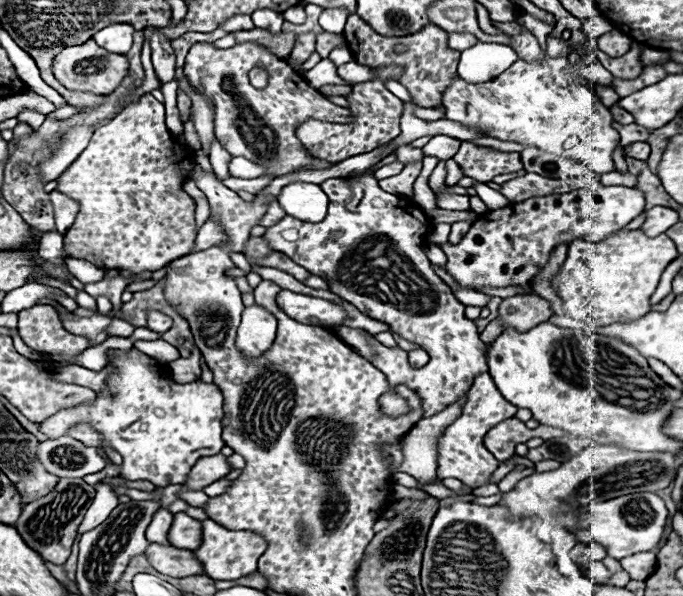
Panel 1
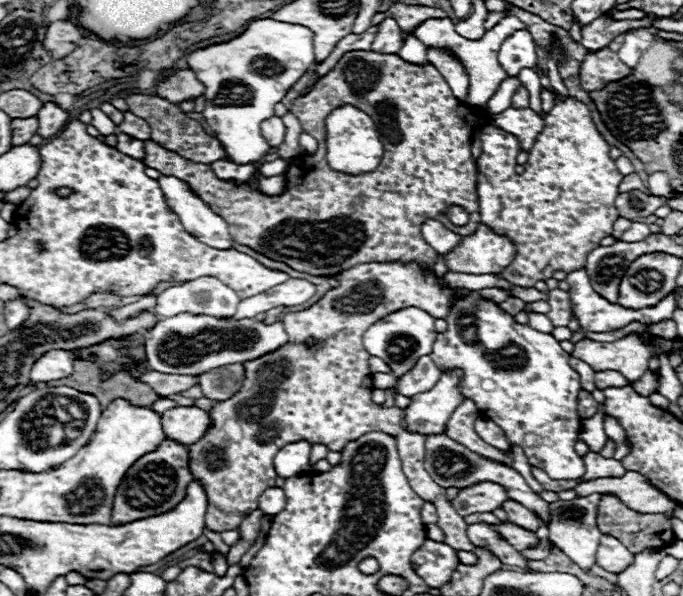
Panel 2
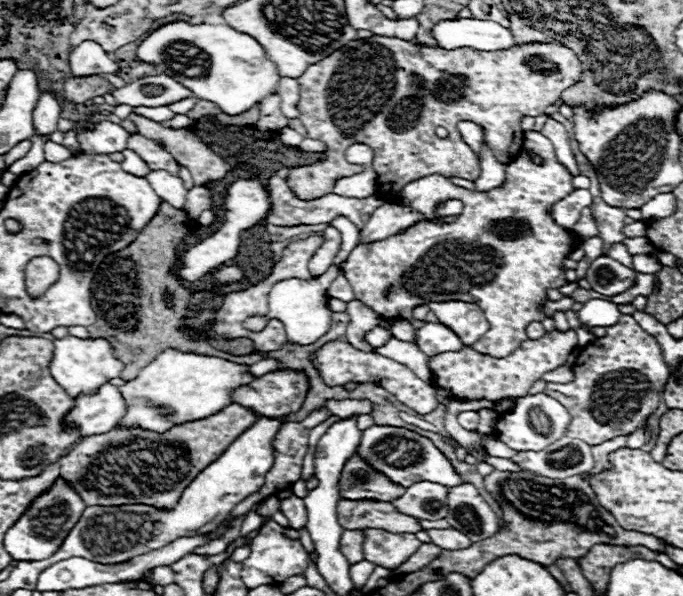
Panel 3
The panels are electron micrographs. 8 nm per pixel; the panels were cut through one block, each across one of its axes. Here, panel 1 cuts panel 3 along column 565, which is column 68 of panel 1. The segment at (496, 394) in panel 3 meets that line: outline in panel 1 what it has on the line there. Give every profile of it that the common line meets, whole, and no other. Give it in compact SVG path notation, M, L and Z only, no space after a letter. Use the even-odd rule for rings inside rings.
M38 304L18 312L18 334L32 350L48 356L64 356L68 364L76 364L76 356L92 346L86 336L66 332L50 304Z

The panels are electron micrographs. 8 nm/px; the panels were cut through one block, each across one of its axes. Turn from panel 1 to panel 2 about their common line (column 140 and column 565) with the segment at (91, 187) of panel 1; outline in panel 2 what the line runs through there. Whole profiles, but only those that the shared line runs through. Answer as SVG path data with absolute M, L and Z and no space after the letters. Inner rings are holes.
M570 96L554 100L554 108L544 118L544 130L538 134L535 144L529 150L522 176L514 172L516 156L520 152L520 144L514 136L490 125L481 130L480 139L482 154L476 164L482 222L492 226L498 234L506 234L508 238L512 236L516 246L514 262L498 276L506 278L514 286L532 288L538 280L552 278L554 270L574 272L574 268L584 268L588 252L596 248L602 238L612 234L612 224L618 218L614 200L618 196L618 184L622 182L622 174L618 172L616 162L608 156L610 146L592 122L588 106Z

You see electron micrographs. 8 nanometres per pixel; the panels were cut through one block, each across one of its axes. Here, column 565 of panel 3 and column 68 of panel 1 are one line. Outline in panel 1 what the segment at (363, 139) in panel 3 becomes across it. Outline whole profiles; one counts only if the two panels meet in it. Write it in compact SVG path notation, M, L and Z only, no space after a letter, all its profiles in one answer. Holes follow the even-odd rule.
M88 40L80 46L70 46L66 50L62 50L54 62L52 62L52 70L56 80L74 92L94 92L94 94L110 94L126 76L128 72L128 60L120 54L112 54L106 52L104 48L100 48L94 40Z

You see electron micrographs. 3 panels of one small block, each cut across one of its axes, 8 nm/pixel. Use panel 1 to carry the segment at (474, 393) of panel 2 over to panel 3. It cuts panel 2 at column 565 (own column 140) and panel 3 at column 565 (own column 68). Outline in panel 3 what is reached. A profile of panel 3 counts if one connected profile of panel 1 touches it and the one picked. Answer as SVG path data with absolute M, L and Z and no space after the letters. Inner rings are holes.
M538 392L538 394L528 394L528 396L518 398L516 406L512 410L500 414L496 420L496 434L498 434L498 440L504 442L512 450L540 452L548 444L560 440L564 436L568 424L570 424L568 410L558 400L552 400L552 396Z

